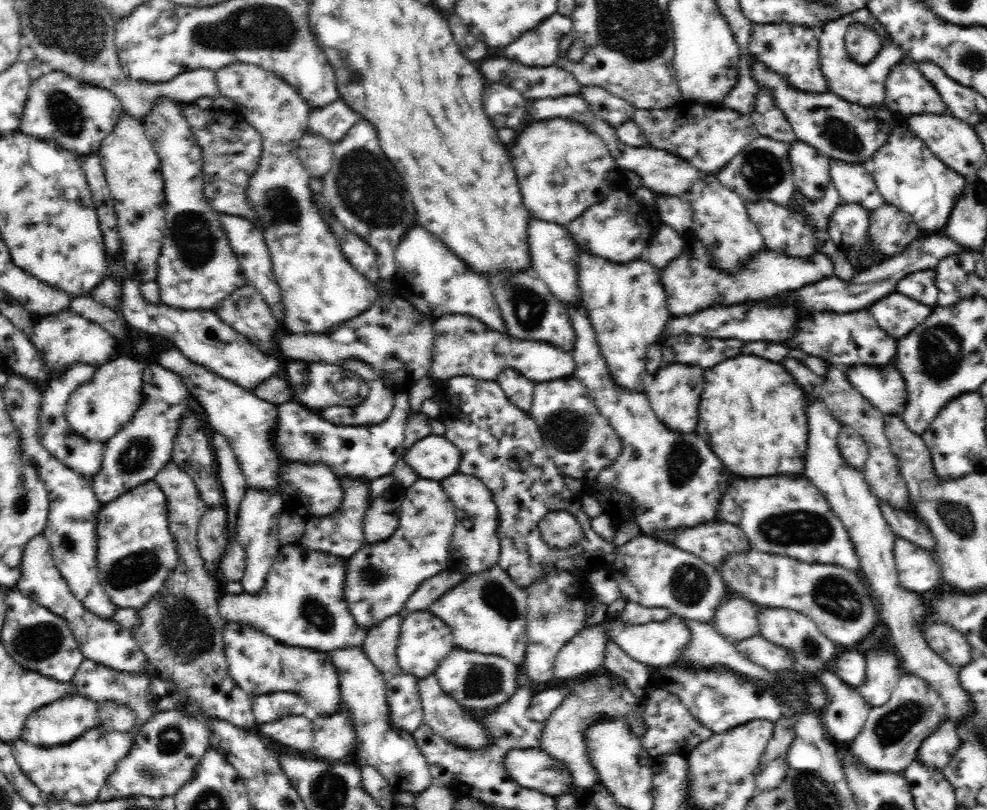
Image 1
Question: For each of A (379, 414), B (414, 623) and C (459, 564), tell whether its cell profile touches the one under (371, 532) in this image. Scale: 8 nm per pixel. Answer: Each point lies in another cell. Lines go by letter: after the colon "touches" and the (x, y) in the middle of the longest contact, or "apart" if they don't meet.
A: apart
B: apart
C: apart

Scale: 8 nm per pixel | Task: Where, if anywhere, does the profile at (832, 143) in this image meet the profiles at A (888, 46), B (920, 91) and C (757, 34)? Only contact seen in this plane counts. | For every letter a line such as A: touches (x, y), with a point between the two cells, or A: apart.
A: touches (853, 102)
B: touches (889, 109)
C: touches (783, 78)

